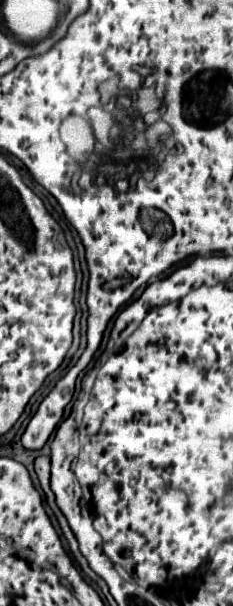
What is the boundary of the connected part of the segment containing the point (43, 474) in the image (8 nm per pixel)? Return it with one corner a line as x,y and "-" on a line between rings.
36,457
34,469
36,469
36,475
38,475
38,481
40,481
44,495
54,497
54,493
50,491
50,459
48,457

